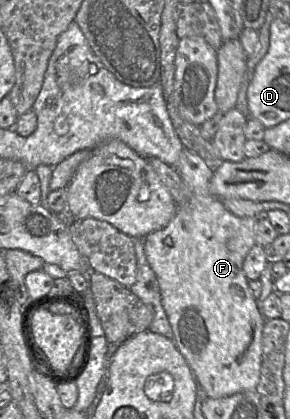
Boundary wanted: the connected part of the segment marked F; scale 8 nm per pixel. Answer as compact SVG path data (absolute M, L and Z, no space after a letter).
M185 148L180 154L179 161L176 166L181 178L188 185L192 192L192 197L187 204L179 205L175 216L161 230L149 233L144 239L144 250L146 258L156 274L159 284L159 290L162 300L162 305L171 325L174 339L178 350L184 356L188 363L195 382L199 382L204 389L207 397L224 398L232 396L236 393L256 390L260 380L261 363L262 363L262 335L263 328L266 323L266 318L260 311L257 300L254 298L249 286L249 280L243 270L244 260L250 249L256 244L255 227L258 221L256 217L238 217L232 214L223 204L222 199L214 196L210 191L210 181L213 177L214 168L210 166L203 158Z

